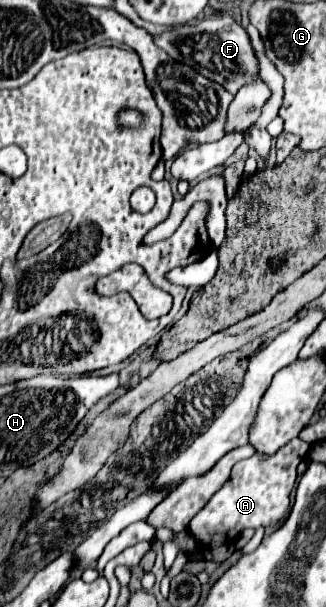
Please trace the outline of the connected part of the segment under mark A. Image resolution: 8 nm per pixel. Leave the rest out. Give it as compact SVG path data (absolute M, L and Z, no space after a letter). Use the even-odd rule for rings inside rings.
M294 438L274 454L254 454L234 464L230 480L192 518L188 532L204 548L216 548L226 542L232 544L236 536L246 528L278 528L290 512L290 492L296 484L296 468L308 450L308 442Z

